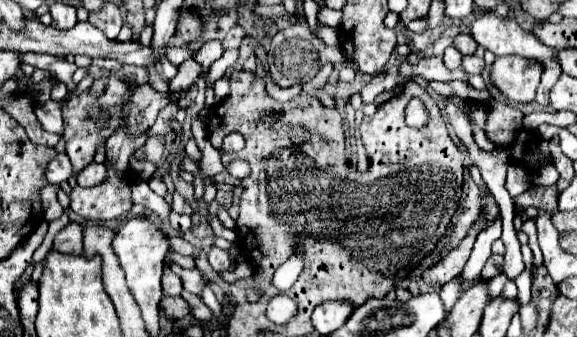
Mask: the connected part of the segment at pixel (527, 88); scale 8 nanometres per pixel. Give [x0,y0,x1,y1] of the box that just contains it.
[489,57,541,103]

